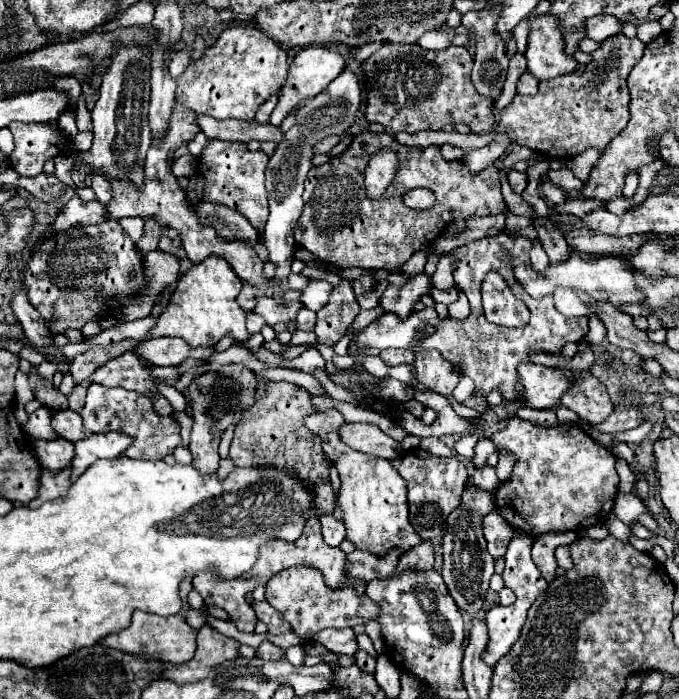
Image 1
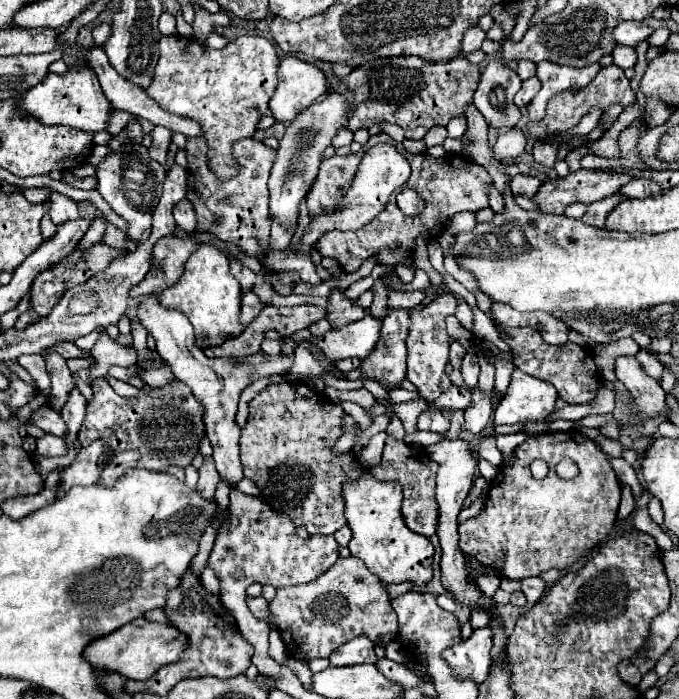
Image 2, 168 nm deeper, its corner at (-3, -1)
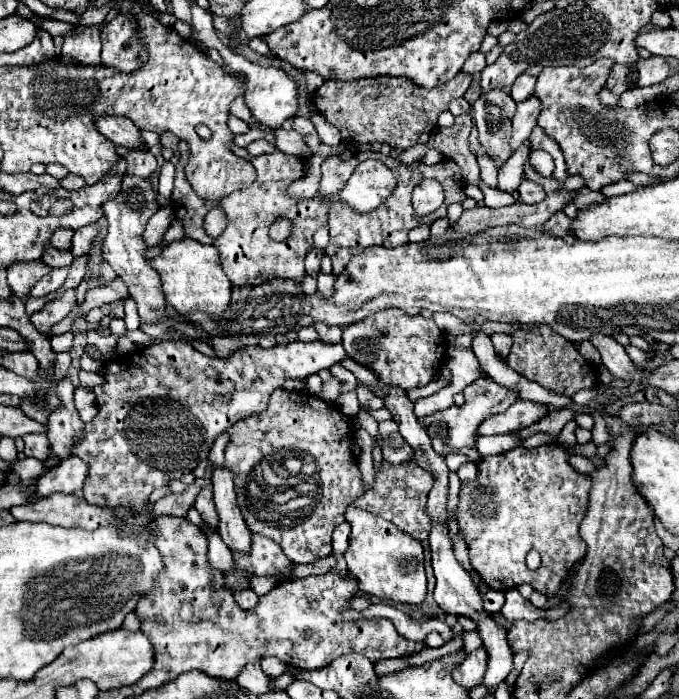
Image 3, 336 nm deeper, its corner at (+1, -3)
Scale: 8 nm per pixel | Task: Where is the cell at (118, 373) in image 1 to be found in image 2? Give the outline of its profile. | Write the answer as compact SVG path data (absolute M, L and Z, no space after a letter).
M66 342L66 344L58 344L58 346L54 346L52 350L58 352L60 356L64 356L66 360L68 360L68 358L84 358L84 360L90 360L90 358L92 358L90 354L84 356L84 350L80 350L76 344L68 344L68 342Z

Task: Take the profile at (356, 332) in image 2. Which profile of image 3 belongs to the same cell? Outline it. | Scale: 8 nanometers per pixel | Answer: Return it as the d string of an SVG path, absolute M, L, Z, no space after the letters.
M176 340L176 342L158 342L154 346L148 346L144 350L138 350L136 354L132 356L124 356L124 358L116 358L116 360L126 360L128 366L126 366L126 372L124 368L106 368L104 372L104 384L102 386L96 386L94 388L94 394L96 394L96 408L98 408L98 414L94 416L94 420L90 424L84 426L84 440L74 446L74 456L82 458L86 464L88 464L88 476L84 480L84 500L90 502L90 504L96 504L96 506L128 506L136 512L140 512L140 508L144 504L148 504L148 496L154 488L160 488L160 486L166 486L170 480L180 480L184 474L192 472L202 460L208 458L208 452L214 444L214 440L218 438L218 434L222 434L228 426L232 426L234 422L246 418L246 416L252 416L252 414L258 414L262 410L266 410L268 406L268 400L270 400L270 394L276 390L276 388L282 388L282 384L288 380L288 378L308 378L310 374L316 374L324 368L330 368L332 364L340 362L342 358L346 358L346 352L342 348L342 344L324 344L324 342L314 342L314 344L308 344L308 342L292 342L292 344L276 344L272 348L260 348L260 346L246 346L246 348L240 348L238 352L234 352L234 356L226 362L218 362L218 358L210 358L210 356L204 356L200 352L196 352L188 342L184 340Z

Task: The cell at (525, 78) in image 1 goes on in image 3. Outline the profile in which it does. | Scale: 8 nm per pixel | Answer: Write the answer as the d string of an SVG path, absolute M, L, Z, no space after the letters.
M522 74L516 78L516 82L512 84L510 88L510 96L514 102L522 102L526 100L532 92L534 92L534 84L536 84L536 78L534 76L528 76L528 74Z

